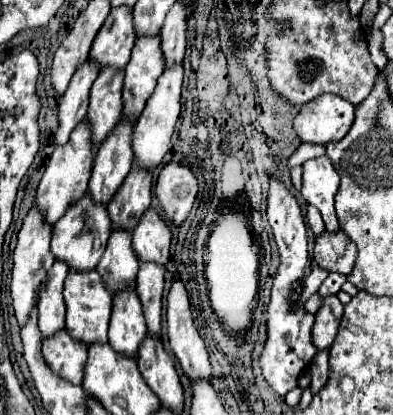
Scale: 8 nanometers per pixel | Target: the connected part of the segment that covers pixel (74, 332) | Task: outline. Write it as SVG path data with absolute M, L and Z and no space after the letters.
M97 271L93 273L69 273L65 279L65 305L67 305L67 331L69 335L85 343L87 347L93 343L107 343L107 327L113 309L113 297L109 297L105 285L101 285L101 277Z

